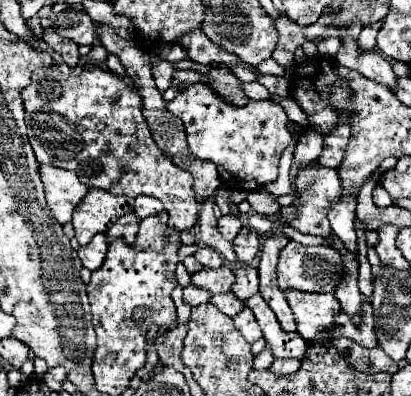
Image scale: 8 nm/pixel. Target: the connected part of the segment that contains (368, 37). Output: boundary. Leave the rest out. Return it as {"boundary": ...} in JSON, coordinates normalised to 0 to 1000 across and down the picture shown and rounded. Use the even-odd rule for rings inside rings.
{"boundary":[[[920,53],[910,63],[891,63],[881,73],[881,83],[871,93],[871,109],[876,109],[881,124],[915,124],[915,83],[920,83],[925,63],[929,63],[929,53]]]}

